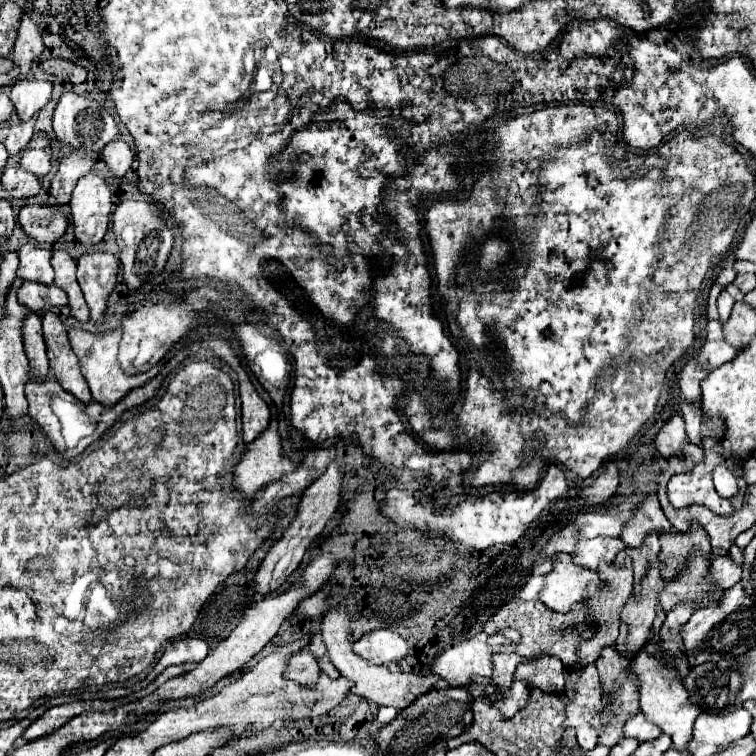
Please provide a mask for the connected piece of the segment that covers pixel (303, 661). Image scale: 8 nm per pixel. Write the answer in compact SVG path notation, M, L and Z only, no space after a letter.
M301 650L301 652L295 652L291 656L291 662L289 662L285 674L287 674L289 680L297 682L299 686L311 688L319 680L321 670L319 670L317 660L313 658L313 654L309 650Z

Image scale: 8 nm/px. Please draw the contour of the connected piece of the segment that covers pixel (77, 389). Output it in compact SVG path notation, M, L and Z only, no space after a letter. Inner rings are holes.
M45 312L41 322L43 322L43 338L45 338L45 346L47 346L49 364L51 364L53 374L57 376L59 384L67 392L75 394L81 402L91 402L89 386L81 374L79 358L75 356L75 352L69 344L63 322L53 312Z

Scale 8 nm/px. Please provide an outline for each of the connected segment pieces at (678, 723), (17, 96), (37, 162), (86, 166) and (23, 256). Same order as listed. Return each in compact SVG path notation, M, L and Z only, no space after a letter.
M643 648L639 652L639 656L633 660L631 672L637 676L637 682L641 686L639 700L641 700L641 712L645 714L645 718L649 722L657 724L665 734L669 734L673 738L673 748L677 748L679 752L685 752L687 744L691 742L695 718L701 714L701 710L689 702L687 690L683 688L683 684L679 680L675 680L673 672L665 670L653 656L645 654Z
M17 80L9 94L11 102L15 104L17 116L21 120L29 120L33 114L37 114L51 100L51 88L53 84L49 80Z
M25 150L19 162L27 172L33 172L37 178L43 178L51 164L49 164L49 156L45 150Z
M75 150L61 160L59 170L57 170L57 174L53 176L51 188L49 188L49 192L51 192L51 196L55 196L57 204L67 204L67 202L69 202L71 192L73 192L77 180L79 180L83 174L87 174L87 172L93 168L93 164L95 164L93 160L77 154Z
M23 244L17 252L19 268L17 276L23 280L33 280L41 284L53 282L53 268L51 268L51 250L37 248L33 244Z

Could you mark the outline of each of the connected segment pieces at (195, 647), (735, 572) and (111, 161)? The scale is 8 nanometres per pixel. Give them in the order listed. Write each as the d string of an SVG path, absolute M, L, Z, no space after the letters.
M177 638L165 648L153 674L157 676L161 670L165 670L167 666L173 666L173 664L197 664L207 656L207 652L209 652L209 646L205 640Z
M717 556L711 560L709 586L719 586L723 590L735 586L741 580L741 566L735 566L729 556Z
M113 140L113 142L109 142L109 144L103 148L101 156L105 158L107 166L111 168L111 172L113 172L115 176L123 176L123 174L131 168L131 164L135 162L135 154L133 154L131 146L125 144L123 140Z

